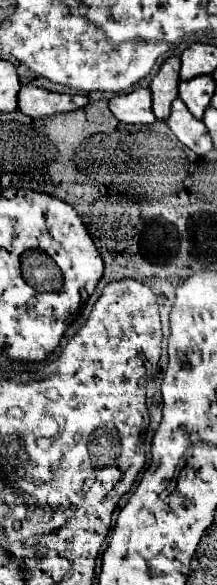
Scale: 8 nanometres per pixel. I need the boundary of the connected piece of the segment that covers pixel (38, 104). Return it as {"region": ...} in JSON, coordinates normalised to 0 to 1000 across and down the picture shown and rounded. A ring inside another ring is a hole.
{"region":[[[111,145],[83,162],[83,186],[129,200],[203,203],[267,193],[323,193],[396,183],[415,173],[396,162],[295,162],[295,159],[230,159],[212,152]]]}

